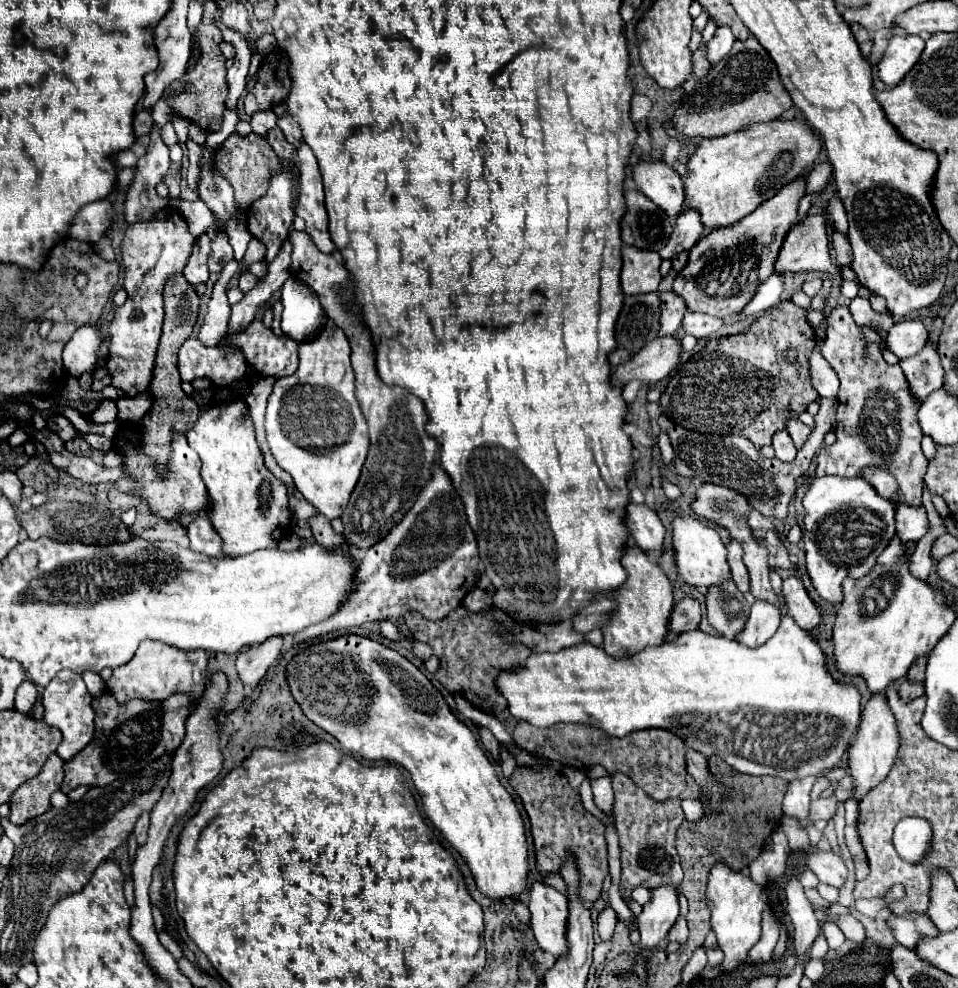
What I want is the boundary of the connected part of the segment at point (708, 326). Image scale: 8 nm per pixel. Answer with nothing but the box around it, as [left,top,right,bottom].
[682,312,722,340]

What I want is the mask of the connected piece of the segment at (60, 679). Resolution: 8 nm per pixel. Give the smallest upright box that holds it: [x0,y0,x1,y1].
[44,670,94,762]

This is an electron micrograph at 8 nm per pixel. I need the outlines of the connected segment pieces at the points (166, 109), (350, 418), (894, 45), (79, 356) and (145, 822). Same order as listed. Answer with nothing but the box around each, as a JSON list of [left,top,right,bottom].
[[152,100,172,126],[266,322,370,518],[878,36,924,86],[62,326,102,376],[134,814,150,846]]

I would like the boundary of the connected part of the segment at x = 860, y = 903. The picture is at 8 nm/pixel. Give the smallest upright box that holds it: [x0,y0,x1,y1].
[856,900,884,916]

